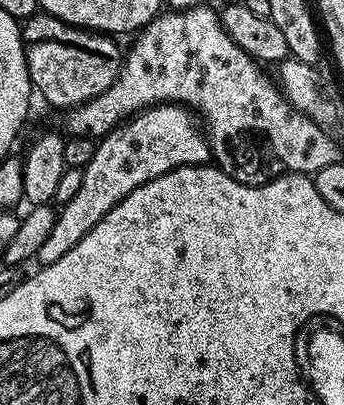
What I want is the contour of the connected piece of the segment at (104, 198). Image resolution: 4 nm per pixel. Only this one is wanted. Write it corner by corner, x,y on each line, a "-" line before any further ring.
178,103
152,105
151,108
143,109
135,116
128,117
122,125
115,126
104,137
98,138
93,159
89,159
89,163
82,170
83,178
77,195
73,195
73,199
69,199
69,203
62,205
56,212
53,231
49,231
45,243
41,243
41,251
37,251
34,260
40,266
57,263
57,259
73,251
73,247
77,247
77,243
81,243
81,239
85,239
85,235
89,235
89,231
93,231
93,227
97,227
97,223
101,223
101,219
105,219
105,215
109,215
109,211
113,211
113,207
117,207
117,203
125,199
125,195
182,165
206,165
212,157
211,142
201,128
200,118
186,105

